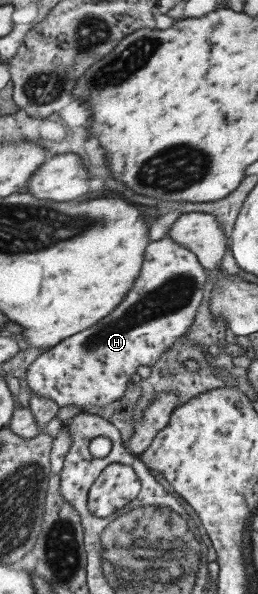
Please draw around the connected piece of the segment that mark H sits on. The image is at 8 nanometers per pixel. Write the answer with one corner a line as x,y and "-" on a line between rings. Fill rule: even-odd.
165,236
146,244
142,260
139,278
133,282
133,288
129,290
129,294
125,294
125,300
115,306
114,311
95,322
95,326
89,326
87,330
48,347
26,367
25,382
31,394
51,400
59,408
73,406
82,409
86,405
109,405
125,393
127,381
136,373
138,366
153,366
162,352
177,343
189,330
195,311
203,300
203,288
207,280
196,256

